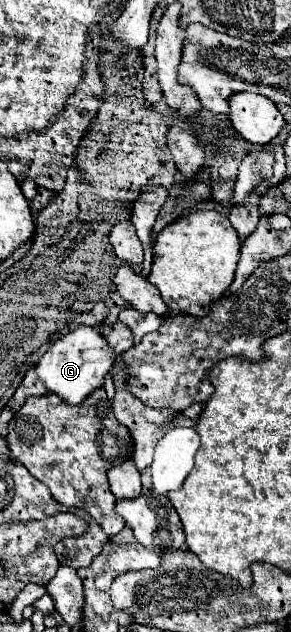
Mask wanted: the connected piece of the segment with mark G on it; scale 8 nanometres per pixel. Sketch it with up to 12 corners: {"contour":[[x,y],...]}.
{"contour":[[77,327],[37,363],[51,393],[77,405],[115,359],[95,327]]}

